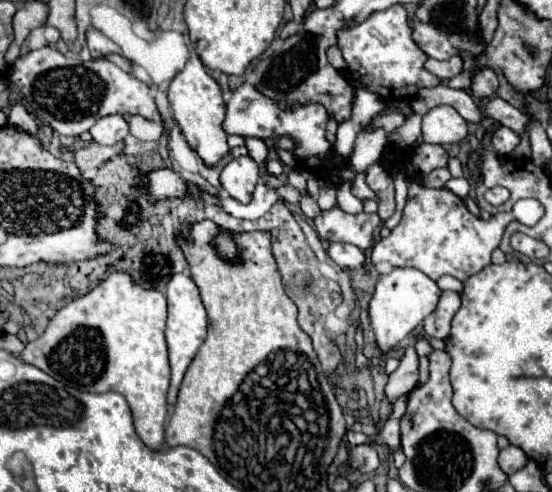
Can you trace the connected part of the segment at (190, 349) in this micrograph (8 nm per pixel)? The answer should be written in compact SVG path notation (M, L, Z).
M175 274L175 278L171 278L171 282L167 284L167 304L169 304L169 318L167 318L165 338L167 338L169 362L171 362L171 388L169 388L167 402L175 404L185 370L189 368L193 356L197 354L199 346L207 336L207 313L199 298L199 290L195 282L187 274Z

